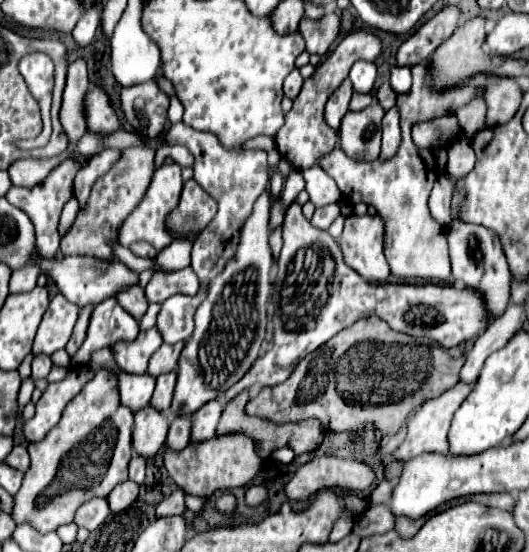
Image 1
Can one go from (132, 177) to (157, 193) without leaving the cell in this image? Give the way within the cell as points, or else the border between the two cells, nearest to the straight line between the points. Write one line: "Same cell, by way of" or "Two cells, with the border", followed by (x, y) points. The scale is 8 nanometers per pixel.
Two cells, with the border (119, 243), (120, 228), (125, 219), (144, 199), (150, 187), (155, 169)

